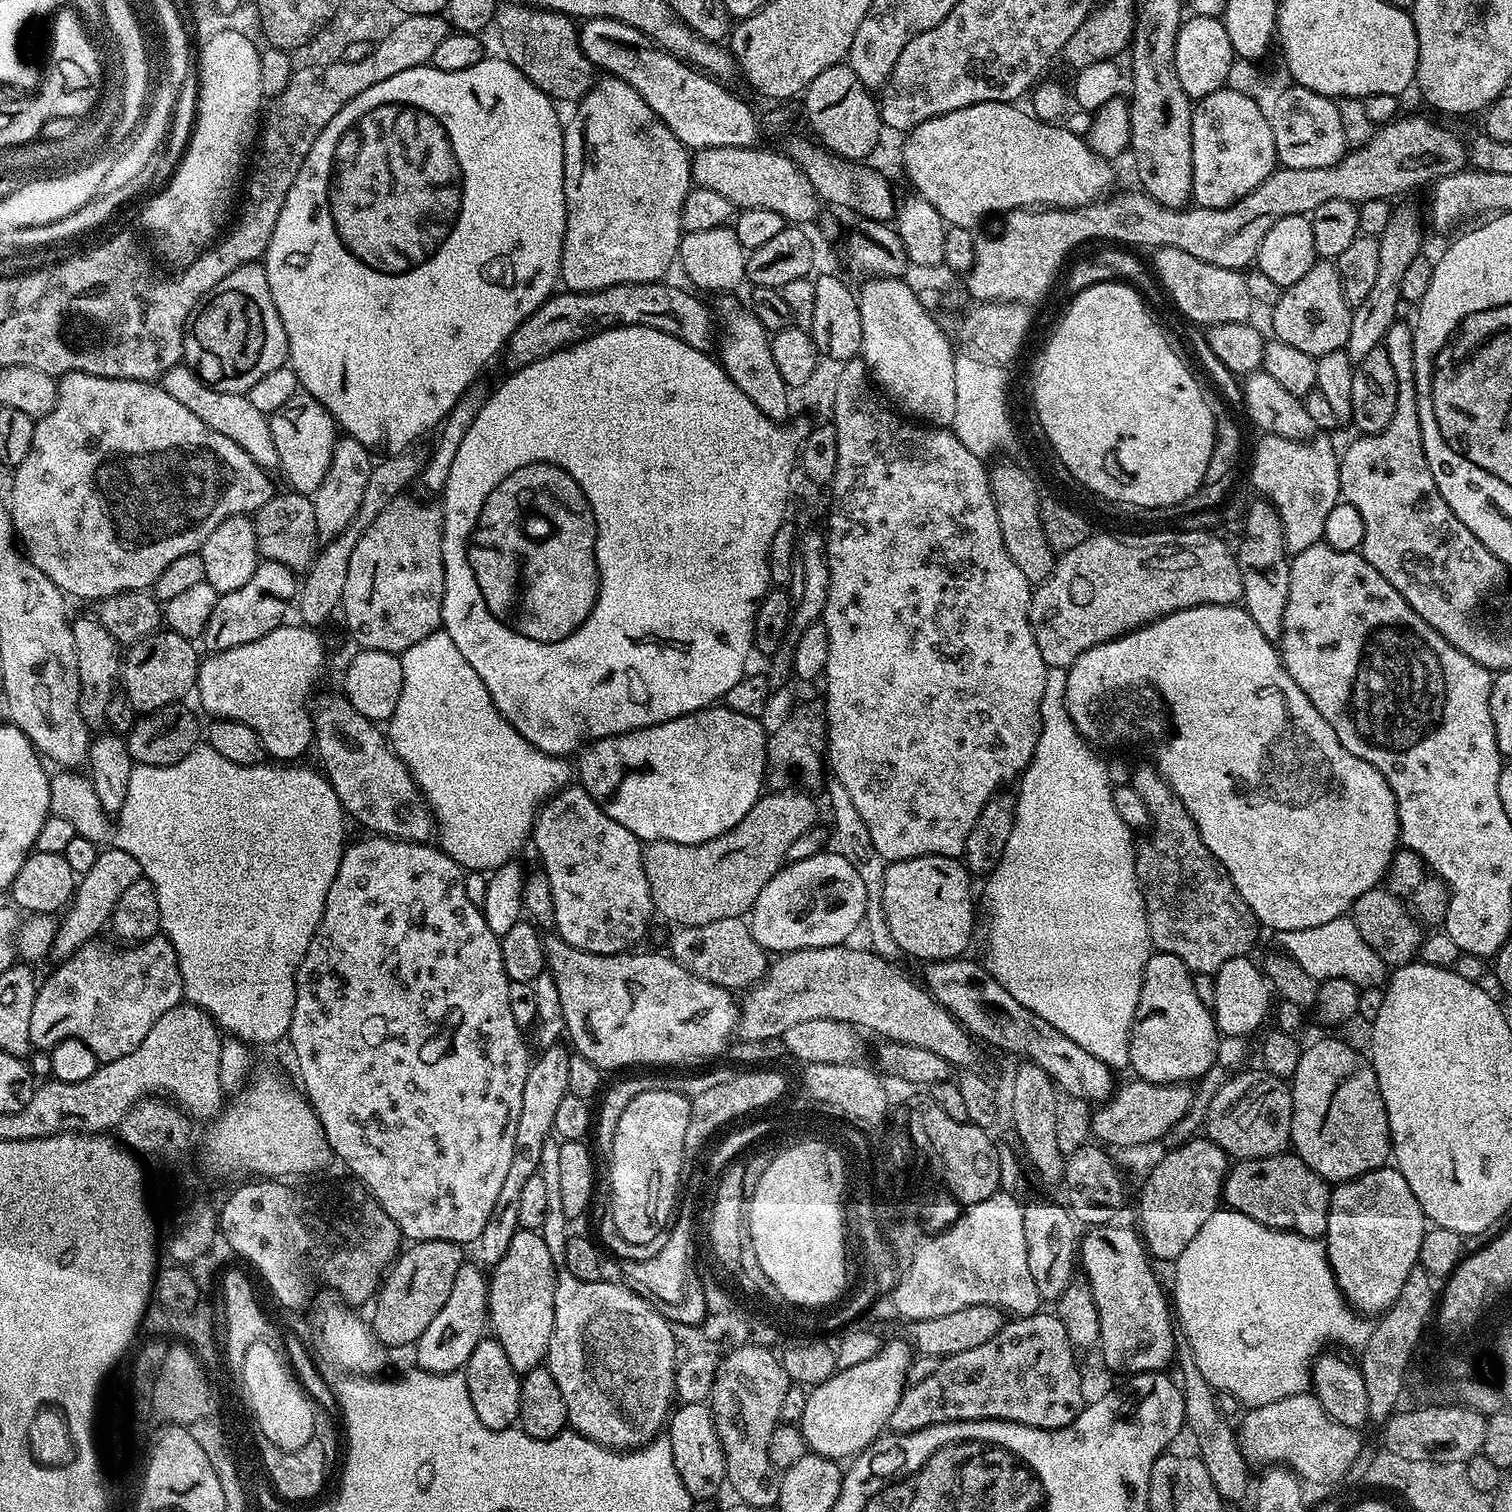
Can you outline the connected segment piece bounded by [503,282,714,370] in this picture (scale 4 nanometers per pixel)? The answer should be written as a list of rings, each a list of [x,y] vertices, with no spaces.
[[[668,283],[619,284],[603,288],[601,292],[564,290],[561,296],[549,296],[542,307],[527,316],[508,339],[503,357],[505,366],[508,370],[524,368],[530,362],[538,362],[538,358],[557,352],[559,348],[588,339],[595,332],[622,326],[650,326],[654,330],[674,334],[674,338],[708,352],[714,344],[714,316],[708,313],[707,306],[699,300],[701,297],[695,291]]]

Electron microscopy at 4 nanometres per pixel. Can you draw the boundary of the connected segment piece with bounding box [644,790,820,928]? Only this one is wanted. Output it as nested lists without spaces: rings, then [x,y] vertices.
[[[804,790],[800,792],[772,792],[761,795],[760,800],[750,810],[750,814],[746,818],[742,818],[742,822],[738,822],[738,826],[734,826],[726,834],[722,834],[718,838],[710,838],[710,842],[702,842],[701,844],[679,844],[678,842],[666,842],[665,840],[653,840],[644,848],[644,869],[646,870],[646,878],[652,887],[652,906],[657,913],[660,912],[666,919],[672,923],[672,926],[703,926],[706,922],[722,922],[722,918],[744,918],[749,915],[754,906],[754,902],[758,898],[758,894],[762,894],[762,886],[766,886],[766,882],[770,882],[770,878],[774,878],[774,874],[779,872],[786,863],[786,850],[790,850],[790,846],[794,846],[794,842],[798,842],[802,837],[807,836],[809,832],[817,827],[816,819],[820,816],[820,808],[811,800],[809,793]]]

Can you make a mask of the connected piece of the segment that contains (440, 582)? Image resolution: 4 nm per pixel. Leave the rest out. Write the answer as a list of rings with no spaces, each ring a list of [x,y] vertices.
[[[409,494],[396,496],[374,518],[374,522],[358,540],[354,554],[350,554],[350,570],[346,570],[346,584],[342,586],[340,608],[344,624],[352,640],[360,648],[386,650],[403,654],[410,646],[422,642],[442,624],[444,601],[444,522],[439,507],[423,504]]]

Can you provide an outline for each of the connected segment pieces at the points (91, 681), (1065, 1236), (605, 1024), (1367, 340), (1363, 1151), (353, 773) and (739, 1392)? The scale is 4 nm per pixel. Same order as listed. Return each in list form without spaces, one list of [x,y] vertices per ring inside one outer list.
[[[91,615],[75,617],[72,620],[74,650],[78,658],[78,710],[88,723],[89,729],[96,730],[108,718],[108,707],[112,697],[117,695],[118,681],[122,676],[122,648],[116,639]]]
[[[1036,1200],[1033,1204],[1025,1203],[1024,1229],[1026,1230],[1026,1260],[1030,1262],[1030,1274],[1034,1278],[1034,1286],[1038,1286],[1041,1301],[1056,1302],[1074,1280],[1072,1271],[1078,1268],[1078,1232],[1077,1221],[1071,1211],[1063,1203],[1051,1204],[1048,1200]]]
[[[559,934],[544,936],[544,954],[546,957],[547,971],[552,973],[554,982],[558,986],[558,998],[562,1002],[562,1014],[564,1015],[564,1027],[567,1035],[572,1035],[571,1047],[579,1055],[584,1056],[594,1066],[601,1070],[607,1068],[628,1068],[631,1064],[680,1064],[683,1060],[704,1060],[707,1056],[716,1056],[729,1047],[734,1033],[738,1028],[738,1000],[729,989],[721,984],[706,982],[706,978],[698,978],[688,969],[683,968],[671,955],[659,956],[656,952],[640,952],[641,950],[629,950],[618,956],[599,956],[593,952],[583,952],[574,946],[570,946]]]
[[[1393,207],[1390,222],[1386,222],[1386,230],[1382,230],[1378,241],[1378,274],[1375,275],[1374,286],[1365,300],[1351,309],[1352,321],[1346,351],[1353,362],[1366,358],[1370,350],[1381,347],[1390,326],[1397,323],[1396,311],[1402,302],[1402,274],[1406,274],[1410,262],[1414,262],[1414,258],[1421,255],[1423,249],[1420,247],[1424,244],[1424,228],[1420,225],[1419,214],[1412,208]]]
[[[1316,1040],[1309,1048],[1307,1045],[1301,1051],[1298,1058],[1298,1070],[1290,1077],[1290,1087],[1292,1090],[1292,1139],[1290,1144],[1295,1155],[1300,1156],[1302,1162],[1306,1162],[1306,1166],[1310,1166],[1310,1170],[1314,1170],[1320,1177],[1329,1182],[1343,1182],[1358,1178],[1376,1168],[1383,1168],[1389,1163],[1390,1137],[1388,1135],[1388,1119],[1382,1102],[1382,1094],[1378,1090],[1378,1078],[1374,1074],[1371,1063],[1366,1059],[1365,1053],[1363,1056],[1362,1053],[1355,1052],[1350,1045],[1343,1044],[1340,1040]]]
[[[347,696],[322,697],[312,713],[312,735],[323,775],[331,782],[345,813],[371,833],[412,843],[427,843],[434,834],[431,809],[408,768],[393,751],[387,735],[376,728],[379,727],[373,721],[350,706]]]
[[[732,1348],[729,1356],[719,1361],[716,1380],[710,1395],[716,1433],[724,1451],[724,1474],[727,1487],[736,1491],[741,1504],[758,1506],[761,1510],[775,1509],[780,1482],[768,1453],[770,1434],[781,1423],[782,1398],[790,1381],[781,1357],[767,1348]]]

